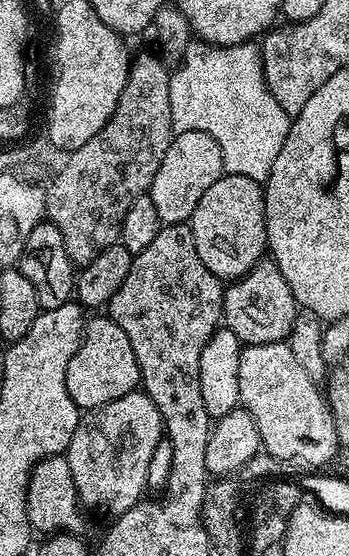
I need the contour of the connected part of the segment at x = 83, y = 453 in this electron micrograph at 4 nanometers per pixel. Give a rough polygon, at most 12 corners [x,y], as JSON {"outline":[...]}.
{"outline":[[140,389],[84,411],[64,453],[82,507],[142,501],[163,423]]}

